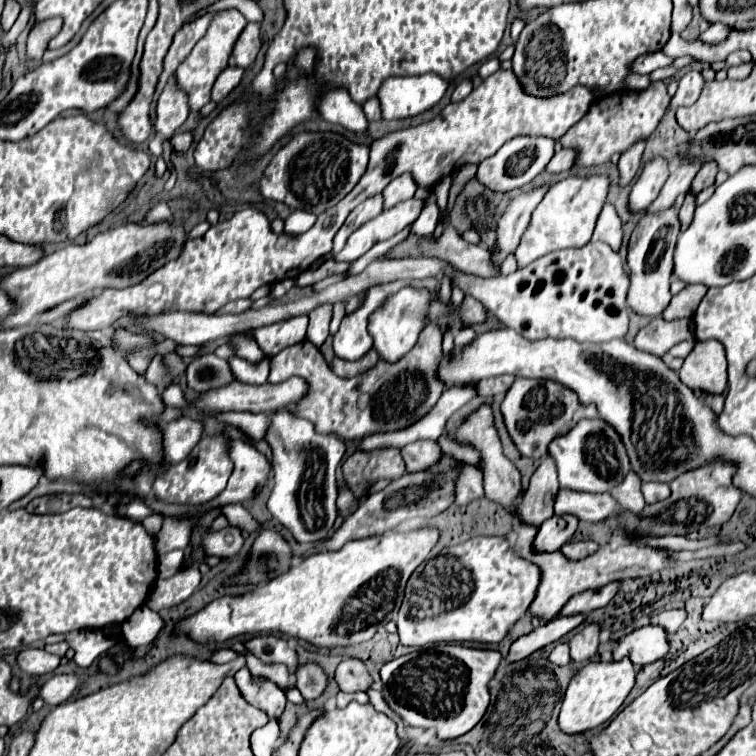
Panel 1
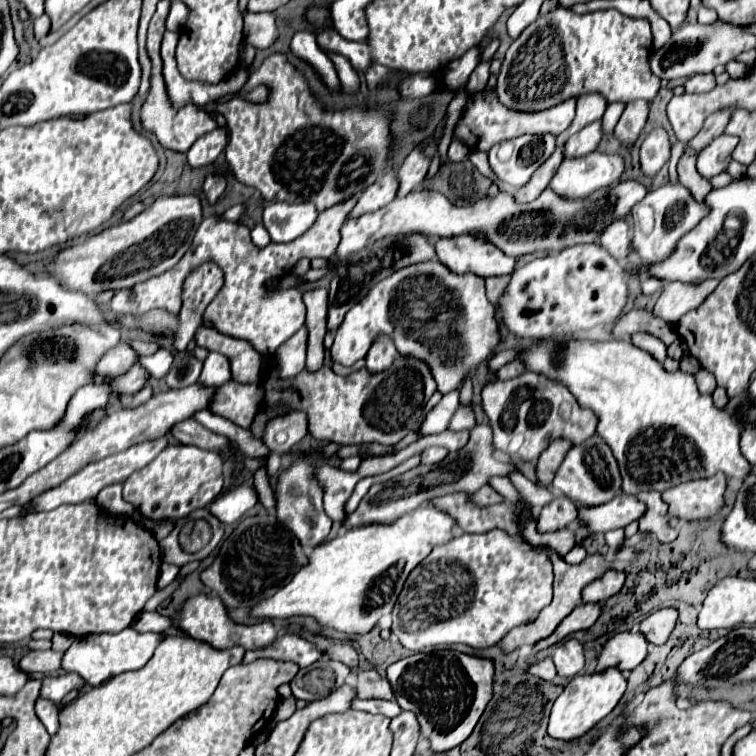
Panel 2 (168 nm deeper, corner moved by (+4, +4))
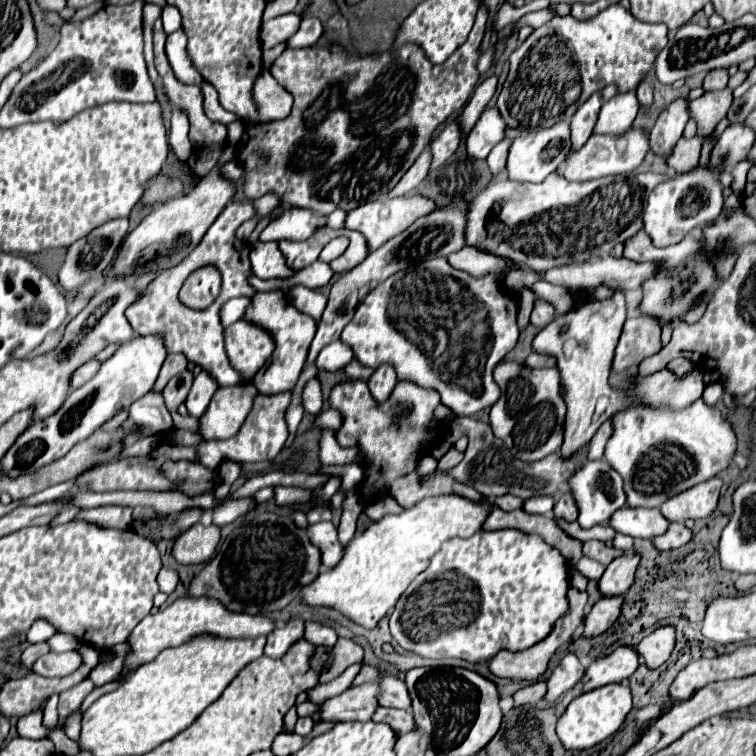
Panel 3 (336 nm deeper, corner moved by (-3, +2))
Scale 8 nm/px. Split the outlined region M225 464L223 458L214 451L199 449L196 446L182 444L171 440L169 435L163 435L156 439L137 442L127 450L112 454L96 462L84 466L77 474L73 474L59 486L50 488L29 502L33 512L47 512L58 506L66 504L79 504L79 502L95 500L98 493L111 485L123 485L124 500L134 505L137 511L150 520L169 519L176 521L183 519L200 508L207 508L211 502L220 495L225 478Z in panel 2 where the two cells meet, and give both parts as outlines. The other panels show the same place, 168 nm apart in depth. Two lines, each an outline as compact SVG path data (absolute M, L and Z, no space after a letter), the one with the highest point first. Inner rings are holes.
M163 435L156 439L137 442L137 444L130 446L127 450L112 454L96 462L91 462L91 464L84 466L82 470L70 476L70 478L62 482L59 486L50 488L50 490L46 490L46 492L43 492L37 498L32 499L31 502L29 502L29 506L31 510L36 513L54 510L54 508L66 504L79 504L79 502L95 500L103 488L111 485L123 485L125 480L134 472L149 465L150 462L158 457L158 454L162 453L162 450L166 449L170 440L169 435Z
M170 440L155 460L125 480L123 498L146 519L182 520L197 508L207 508L220 495L224 467L223 458L216 452Z

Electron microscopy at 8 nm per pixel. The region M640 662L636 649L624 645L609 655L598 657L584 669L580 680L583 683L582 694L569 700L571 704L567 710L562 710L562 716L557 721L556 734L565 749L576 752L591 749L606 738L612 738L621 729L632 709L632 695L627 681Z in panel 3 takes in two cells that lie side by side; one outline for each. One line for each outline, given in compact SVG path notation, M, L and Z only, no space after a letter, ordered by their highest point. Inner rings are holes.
M621 646L609 655L598 657L590 666L584 669L581 693L590 692L611 683L627 682L637 670L641 659L636 649Z
M627 682L611 683L580 694L569 700L571 704L567 706L567 710L562 710L562 716L556 726L557 737L565 749L576 752L591 749L606 738L612 738L621 729L632 709L631 697Z

